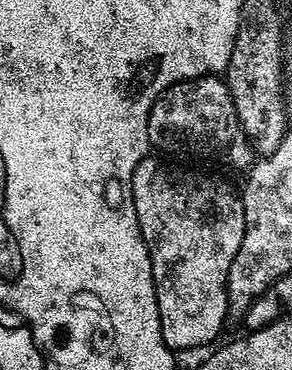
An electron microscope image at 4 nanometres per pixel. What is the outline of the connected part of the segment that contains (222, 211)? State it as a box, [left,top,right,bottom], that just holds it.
[132,158,244,350]

